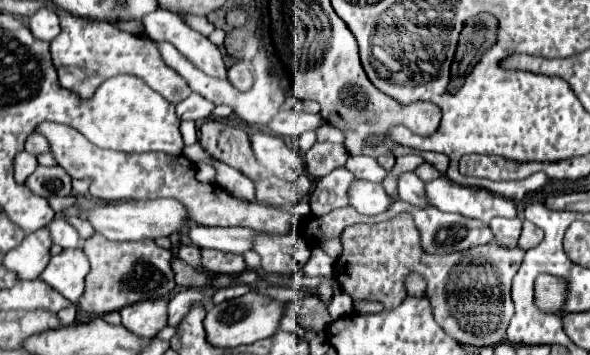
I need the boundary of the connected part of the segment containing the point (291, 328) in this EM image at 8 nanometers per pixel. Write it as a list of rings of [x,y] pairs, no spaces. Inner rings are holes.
[[[287,314],[285,318],[281,318],[281,330],[285,330],[285,332],[293,332],[293,334],[297,334],[299,338],[305,338],[305,330]]]

